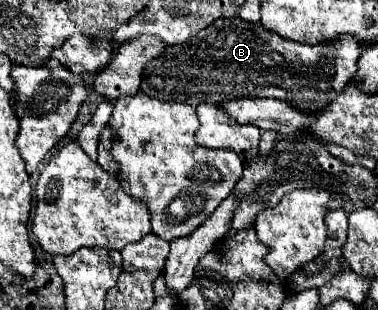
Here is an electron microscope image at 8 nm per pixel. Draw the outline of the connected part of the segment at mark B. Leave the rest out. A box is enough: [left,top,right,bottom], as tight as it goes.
[141,18,361,110]

